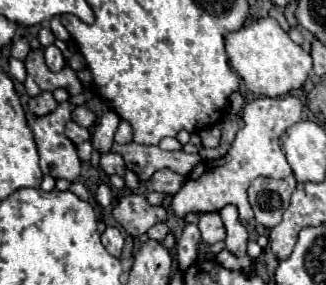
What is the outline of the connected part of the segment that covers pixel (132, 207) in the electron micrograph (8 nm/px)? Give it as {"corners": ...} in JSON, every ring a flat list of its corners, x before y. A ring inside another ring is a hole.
{"corners":[[126,195,114,209,116,221,128,235,144,235,152,225,166,221,166,209,162,205,150,205,142,195]]}

